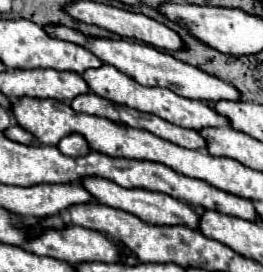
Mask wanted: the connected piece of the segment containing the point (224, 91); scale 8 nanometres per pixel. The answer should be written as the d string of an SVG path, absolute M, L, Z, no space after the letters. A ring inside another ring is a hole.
M46 24L42 26L42 30L50 36L50 38L58 38L58 40L66 40L66 42L72 42L72 44L78 44L86 50L90 50L98 60L118 68L122 74L130 76L132 80L136 80L138 84L142 86L164 86L172 92L176 92L178 96L184 96L184 98L190 98L190 100L206 100L206 102L220 102L220 100L240 100L240 92L212 76L212 74L206 74L202 70L198 70L196 66L190 66L190 64L184 64L180 60L176 60L172 54L168 52L162 52L154 46L148 46L148 44L142 44L142 42L132 42L132 40L108 40L108 38L94 38L94 36L86 36L82 34L80 30L74 30L74 28L68 28L68 26L62 26L62 24Z

